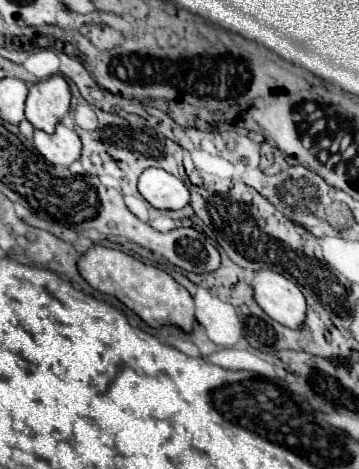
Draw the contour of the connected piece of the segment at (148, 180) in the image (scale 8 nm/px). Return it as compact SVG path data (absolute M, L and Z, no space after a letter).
M150 167L140 175L138 191L154 209L178 211L190 203L186 185L178 177L156 167Z

